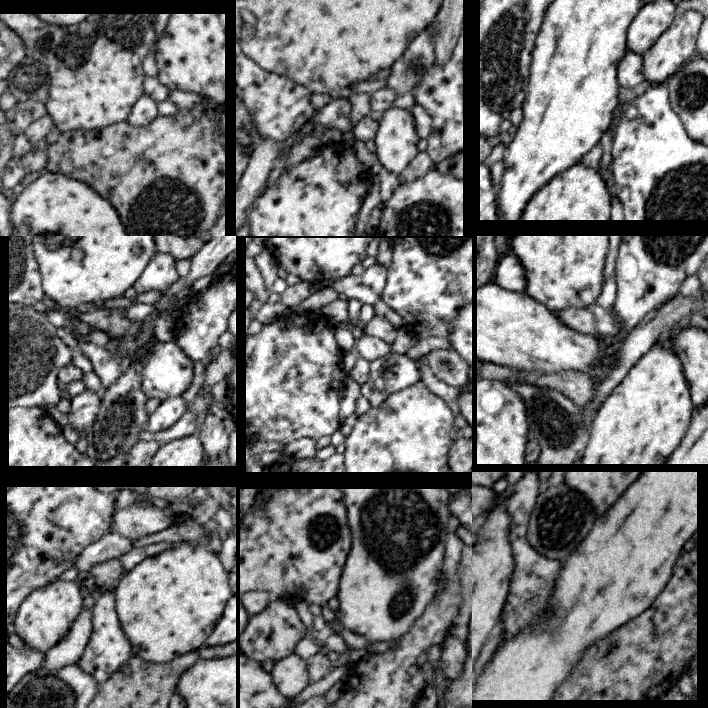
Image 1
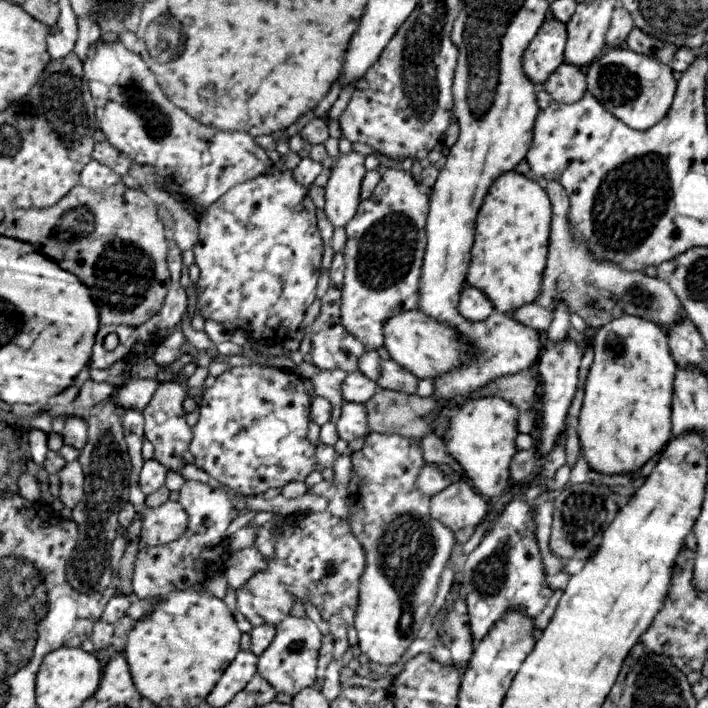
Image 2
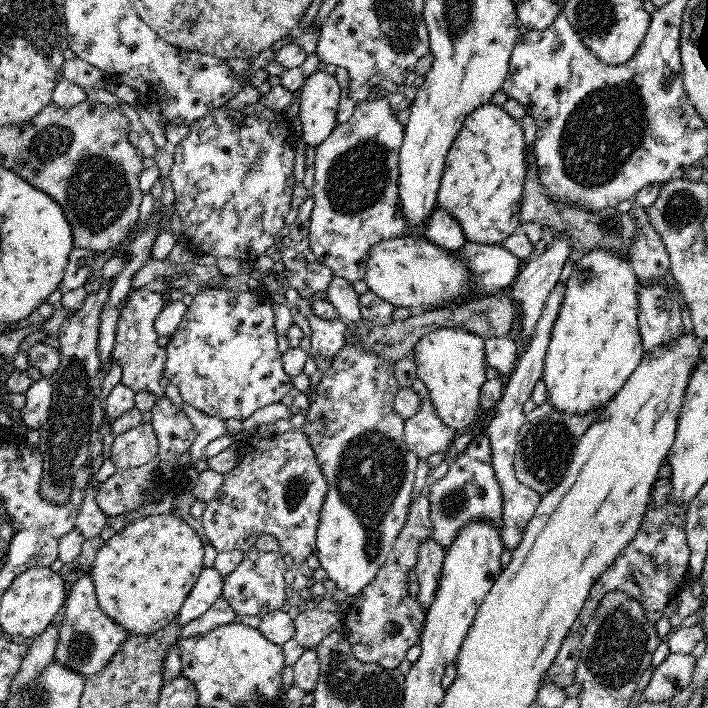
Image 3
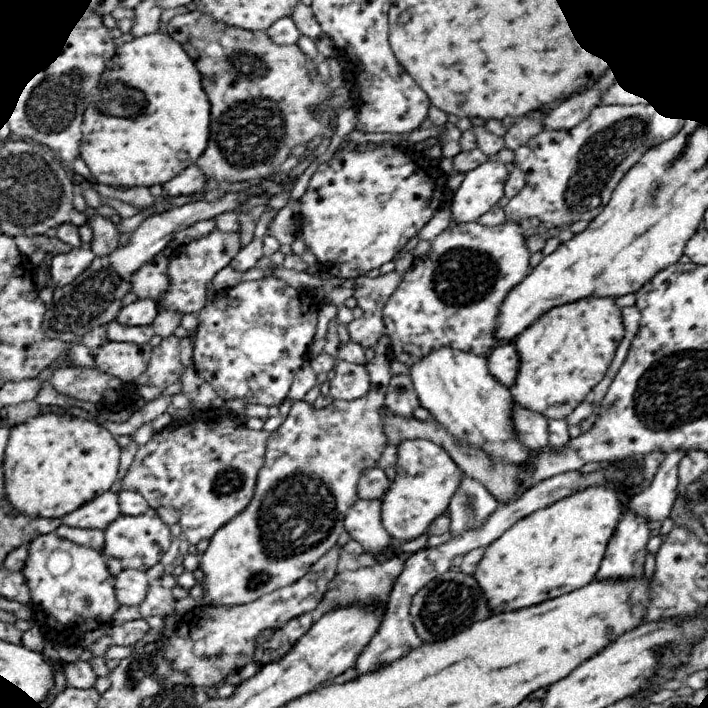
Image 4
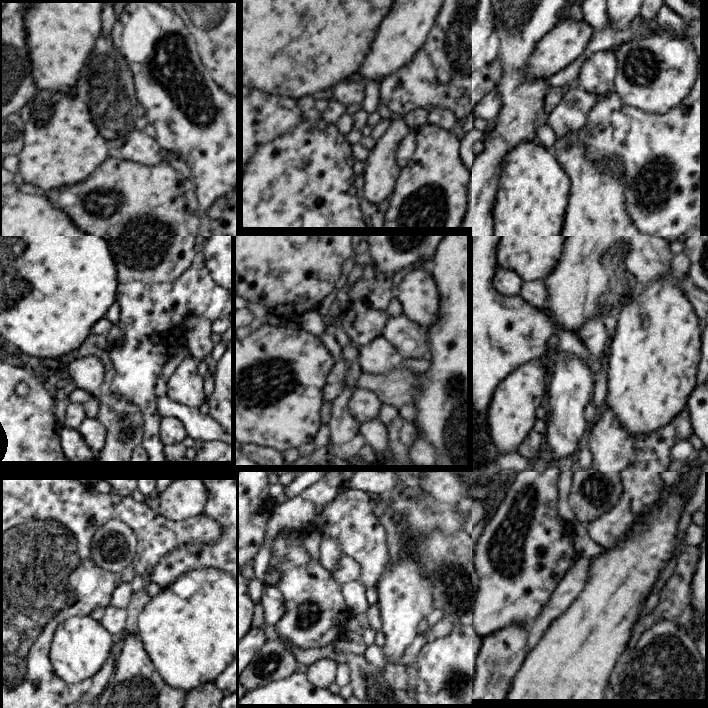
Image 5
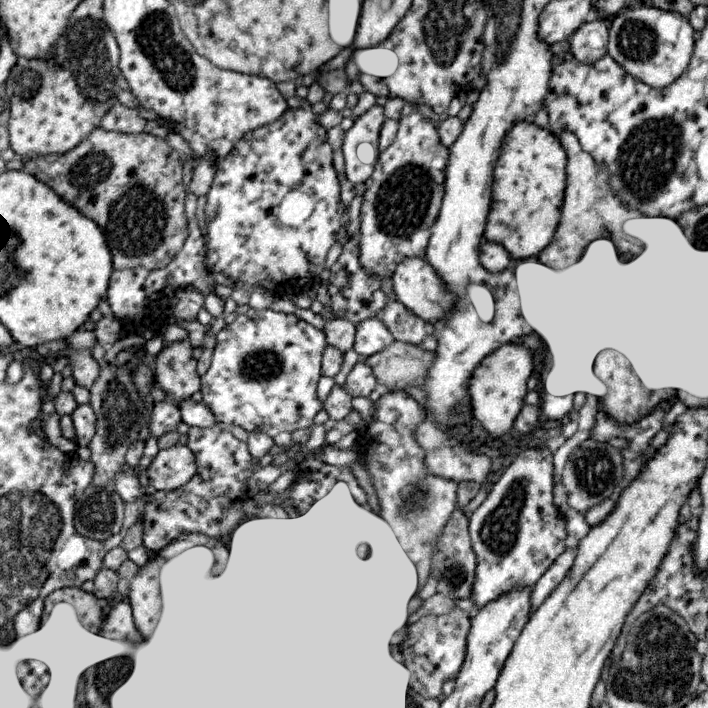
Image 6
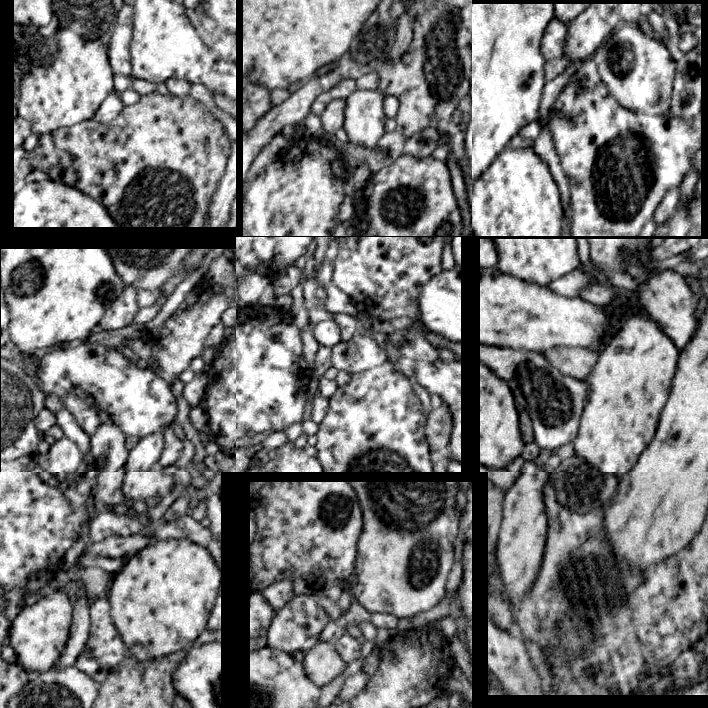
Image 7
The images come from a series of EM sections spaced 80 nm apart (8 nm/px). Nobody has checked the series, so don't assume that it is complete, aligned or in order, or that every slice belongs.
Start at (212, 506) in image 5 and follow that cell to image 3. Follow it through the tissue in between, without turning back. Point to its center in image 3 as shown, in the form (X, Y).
(127, 490)

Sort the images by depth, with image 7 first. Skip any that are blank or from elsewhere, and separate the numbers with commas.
7, 1, 4, 3, 2, 6, 5

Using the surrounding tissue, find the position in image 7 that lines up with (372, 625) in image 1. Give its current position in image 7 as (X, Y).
(395, 602)

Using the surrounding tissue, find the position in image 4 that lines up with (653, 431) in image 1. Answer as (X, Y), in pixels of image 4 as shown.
(554, 567)

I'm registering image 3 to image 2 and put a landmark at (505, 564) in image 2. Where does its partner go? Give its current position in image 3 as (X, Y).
(471, 491)

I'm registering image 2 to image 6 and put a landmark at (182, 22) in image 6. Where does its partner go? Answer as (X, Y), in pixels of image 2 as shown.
(158, 77)

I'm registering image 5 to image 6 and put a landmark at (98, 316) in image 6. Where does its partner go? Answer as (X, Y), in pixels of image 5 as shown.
(107, 330)

